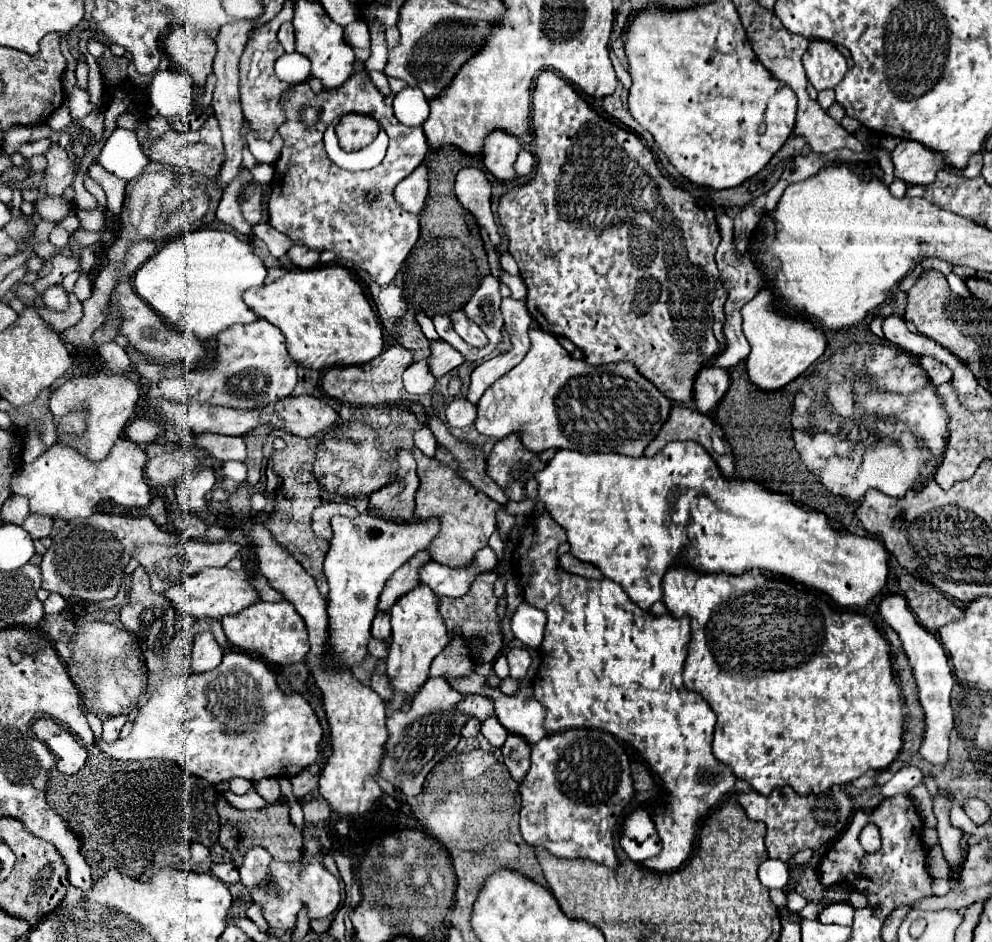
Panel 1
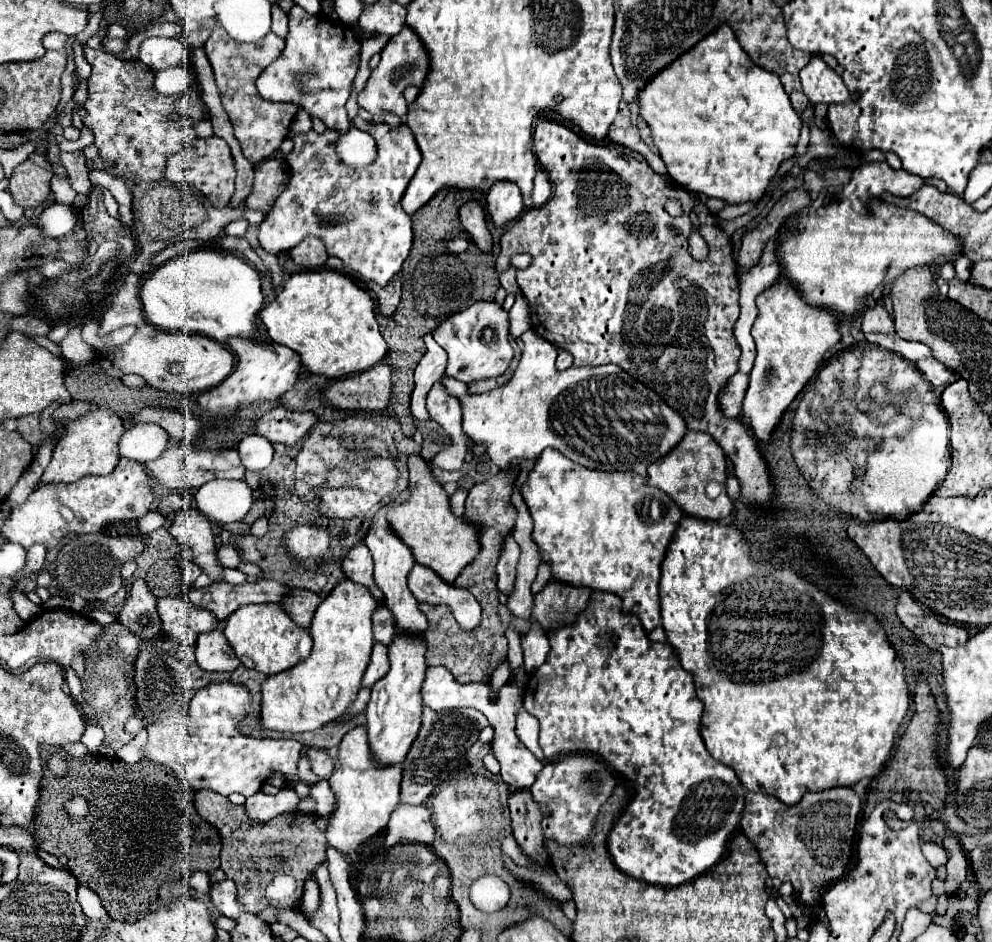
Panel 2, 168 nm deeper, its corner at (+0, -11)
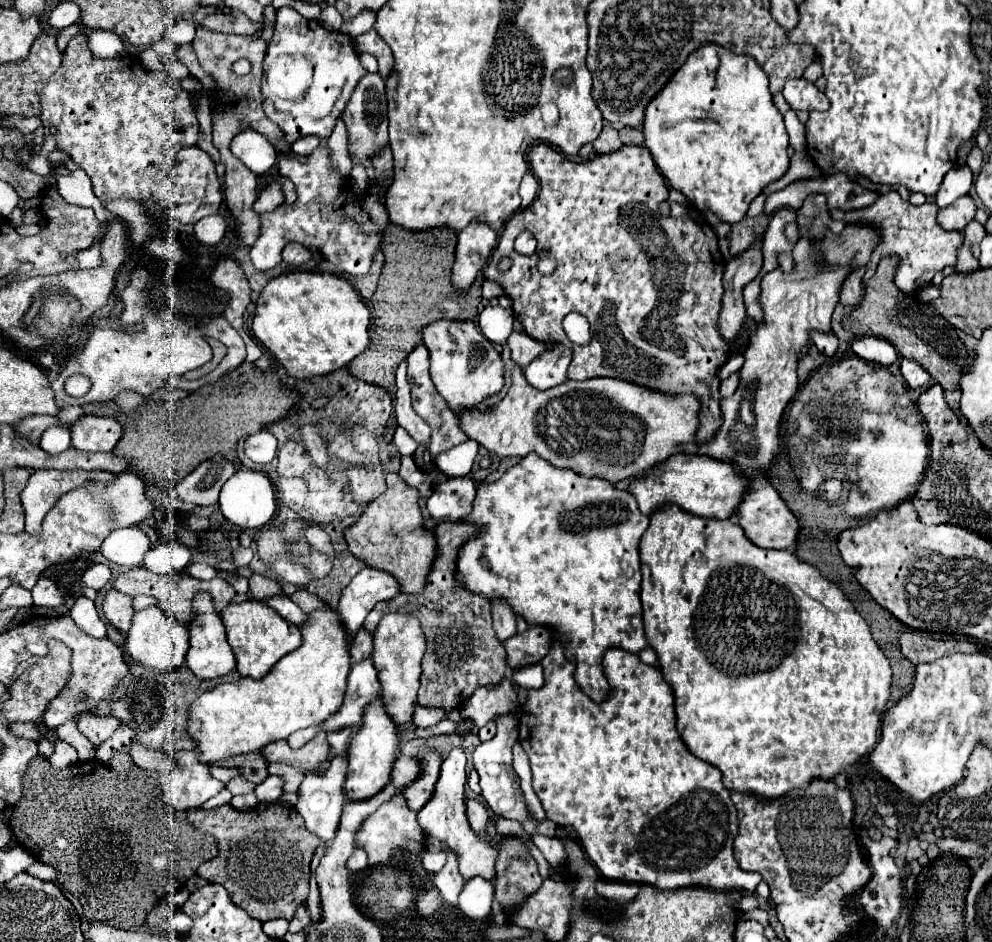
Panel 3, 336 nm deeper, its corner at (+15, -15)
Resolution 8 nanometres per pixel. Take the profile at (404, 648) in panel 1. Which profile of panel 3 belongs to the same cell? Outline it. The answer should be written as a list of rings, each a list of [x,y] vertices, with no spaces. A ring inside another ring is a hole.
[[[382,699],[370,703],[366,707],[364,723],[362,723],[360,729],[354,731],[352,749],[350,749],[350,755],[348,755],[350,763],[348,763],[346,783],[344,783],[344,791],[346,791],[348,801],[370,799],[388,785],[392,763],[394,763],[394,757],[396,757],[396,751],[398,751],[396,731],[398,731],[398,727],[396,727],[396,723],[392,723],[390,715],[386,713]]]

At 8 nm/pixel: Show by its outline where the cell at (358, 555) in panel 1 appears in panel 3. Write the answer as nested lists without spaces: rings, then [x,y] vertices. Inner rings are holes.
[[[326,607],[324,611],[314,611],[308,625],[300,627],[302,631],[302,645],[288,653],[272,671],[262,677],[260,681],[254,679],[238,679],[236,683],[220,683],[210,691],[204,691],[188,711],[188,727],[186,733],[194,743],[198,745],[198,761],[206,765],[214,765],[218,761],[224,761],[228,757],[260,751],[268,743],[286,739],[290,733],[298,729],[312,727],[316,723],[322,723],[332,713],[340,709],[340,703],[344,699],[344,687],[346,677],[352,665],[350,659],[350,647],[348,647],[348,633],[340,625],[340,617],[334,609]]]

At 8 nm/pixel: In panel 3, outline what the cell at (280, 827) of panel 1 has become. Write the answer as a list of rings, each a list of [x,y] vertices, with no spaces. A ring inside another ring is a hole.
[[[278,801],[258,803],[250,811],[222,805],[210,811],[192,809],[186,815],[198,831],[212,833],[218,839],[218,855],[202,863],[198,875],[228,889],[230,899],[254,919],[262,923],[278,917],[290,921],[296,907],[308,897],[310,861],[320,845],[320,839],[304,827],[302,815]]]

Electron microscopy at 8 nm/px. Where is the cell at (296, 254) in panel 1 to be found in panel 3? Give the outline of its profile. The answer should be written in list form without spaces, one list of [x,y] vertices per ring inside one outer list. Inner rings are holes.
[[[288,243],[288,247],[284,247],[284,251],[282,251],[282,257],[284,257],[284,261],[290,263],[290,265],[302,265],[302,263],[306,263],[312,255],[310,255],[310,251],[308,251],[304,245]]]

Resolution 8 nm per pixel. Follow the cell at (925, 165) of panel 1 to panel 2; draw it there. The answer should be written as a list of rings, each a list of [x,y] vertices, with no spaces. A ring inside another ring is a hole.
[[[887,161],[867,163],[853,171],[849,185],[843,189],[843,197],[851,201],[855,211],[863,211],[865,203],[871,197],[879,197],[883,191],[899,197],[909,197],[923,185],[925,179],[903,169],[893,169]]]

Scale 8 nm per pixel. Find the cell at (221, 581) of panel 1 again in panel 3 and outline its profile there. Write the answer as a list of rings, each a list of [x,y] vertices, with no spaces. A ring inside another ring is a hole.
[[[148,607],[148,609],[142,609],[134,615],[132,627],[126,633],[124,647],[134,663],[138,663],[142,667],[156,669],[160,673],[174,673],[176,669],[180,669],[184,665],[186,653],[190,649],[188,637],[190,637],[188,627],[168,619],[162,611],[158,611],[158,607]]]

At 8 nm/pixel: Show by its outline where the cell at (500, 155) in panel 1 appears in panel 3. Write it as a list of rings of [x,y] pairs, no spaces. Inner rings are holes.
[[[472,223],[458,235],[456,261],[452,265],[452,285],[456,293],[470,289],[476,275],[488,265],[496,241],[496,231],[484,223]]]

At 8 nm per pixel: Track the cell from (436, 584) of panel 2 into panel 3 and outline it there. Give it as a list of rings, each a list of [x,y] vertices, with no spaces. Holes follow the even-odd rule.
[[[362,569],[342,591],[338,617],[350,637],[354,637],[378,601],[390,601],[400,593],[400,587],[392,575],[376,569]]]

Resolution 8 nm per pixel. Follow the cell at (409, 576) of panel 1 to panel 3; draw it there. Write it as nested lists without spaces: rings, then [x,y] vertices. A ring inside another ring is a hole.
[[[360,629],[356,637],[352,637],[350,643],[350,657],[354,663],[364,661],[372,655],[372,635],[366,629]]]

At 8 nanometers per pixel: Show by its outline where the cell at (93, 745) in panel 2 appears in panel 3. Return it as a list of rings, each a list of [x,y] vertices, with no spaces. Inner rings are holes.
[[[58,741],[58,743],[56,743],[56,749],[54,749],[54,753],[52,753],[52,763],[54,763],[54,767],[62,769],[62,767],[72,765],[74,761],[78,761],[76,749],[74,749],[72,745],[64,743],[64,741]]]

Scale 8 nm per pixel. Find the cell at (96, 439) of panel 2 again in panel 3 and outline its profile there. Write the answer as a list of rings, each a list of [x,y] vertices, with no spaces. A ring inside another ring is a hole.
[[[38,469],[30,475],[20,499],[26,509],[26,533],[38,535],[46,513],[56,505],[56,501],[78,487],[88,483],[112,483],[114,475],[106,471],[56,471]]]

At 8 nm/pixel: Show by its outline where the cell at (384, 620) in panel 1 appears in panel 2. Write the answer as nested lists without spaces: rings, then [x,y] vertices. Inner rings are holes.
[[[375,643],[373,645],[373,653],[371,653],[371,663],[365,671],[363,677],[363,685],[371,687],[379,677],[383,677],[389,671],[389,657],[387,657],[387,647],[383,643]]]

